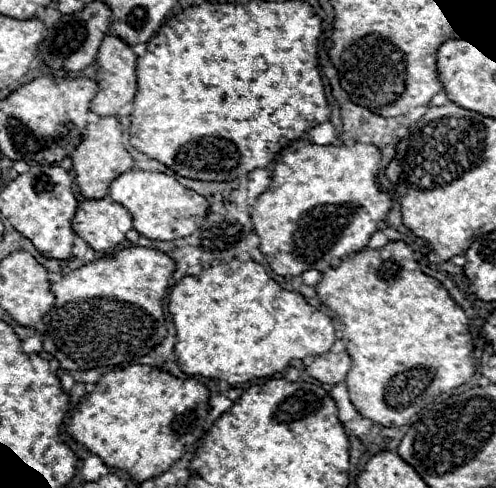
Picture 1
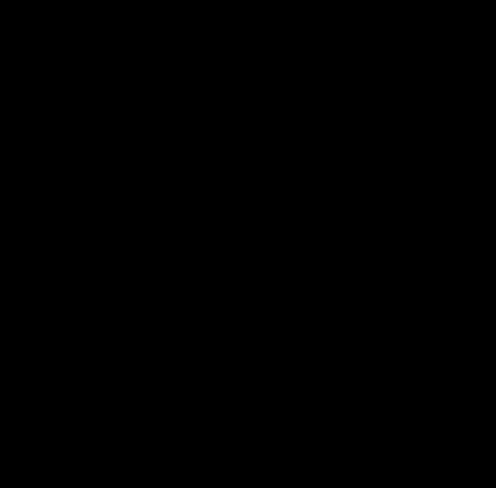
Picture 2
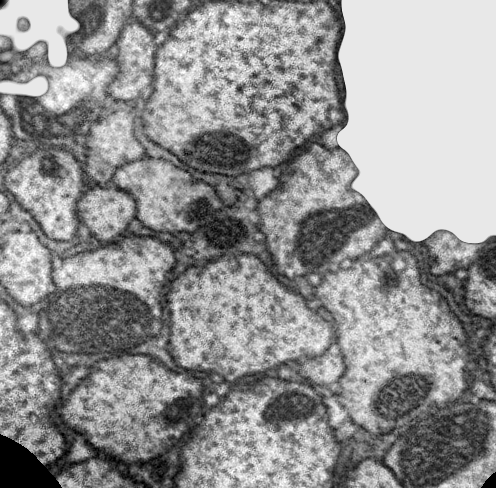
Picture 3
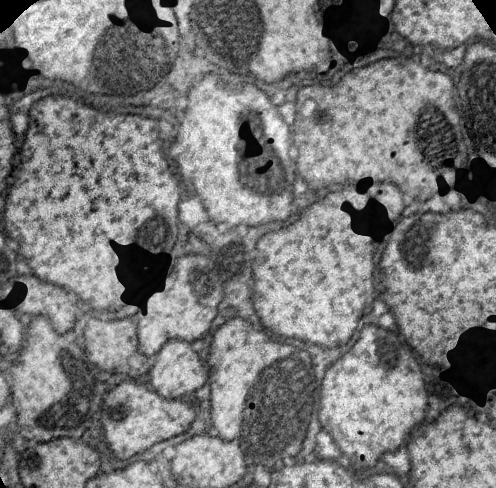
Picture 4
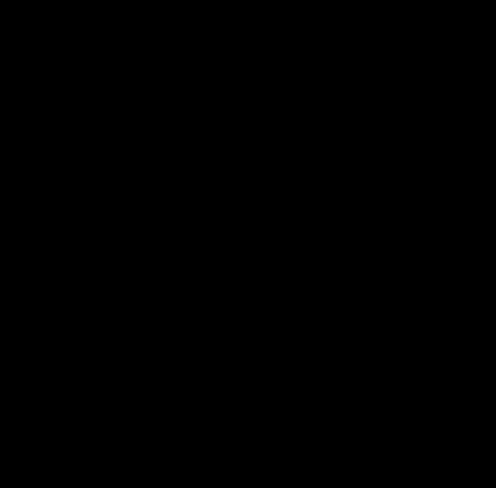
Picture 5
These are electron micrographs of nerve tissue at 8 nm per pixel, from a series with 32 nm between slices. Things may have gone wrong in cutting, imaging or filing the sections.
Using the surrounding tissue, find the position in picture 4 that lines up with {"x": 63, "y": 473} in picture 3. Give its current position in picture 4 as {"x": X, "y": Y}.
{"x": 417, "y": 484}

